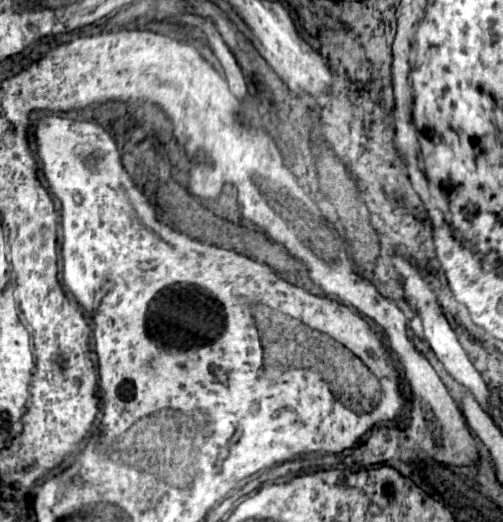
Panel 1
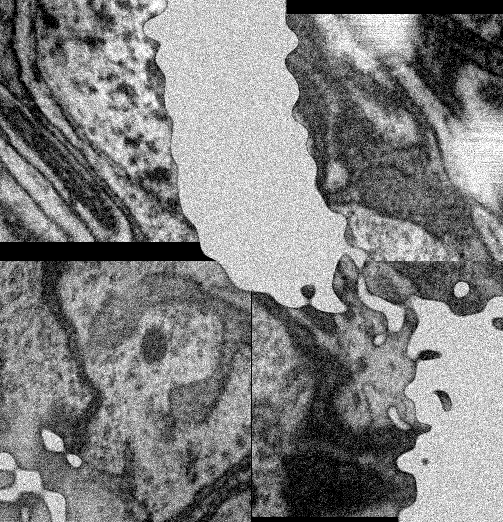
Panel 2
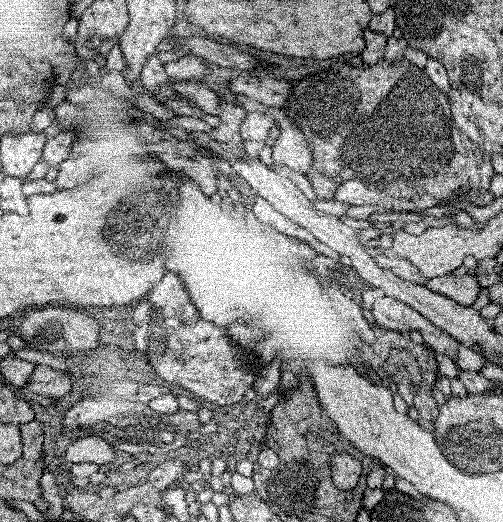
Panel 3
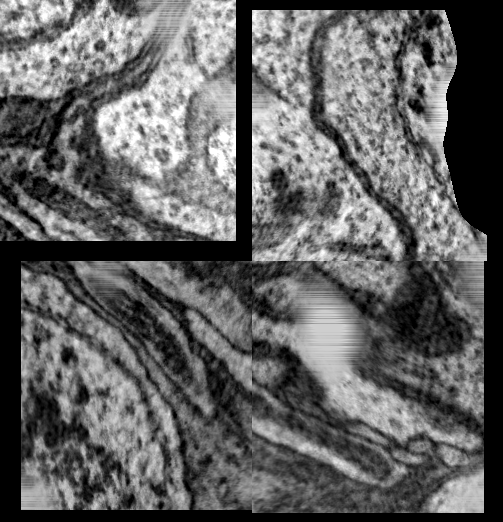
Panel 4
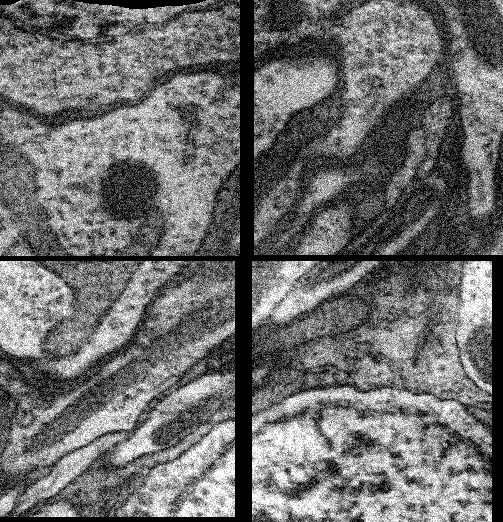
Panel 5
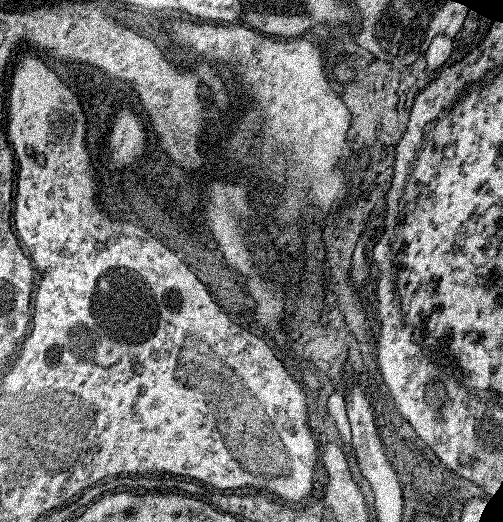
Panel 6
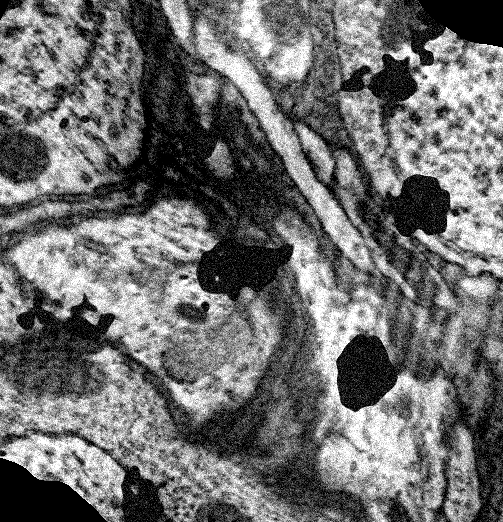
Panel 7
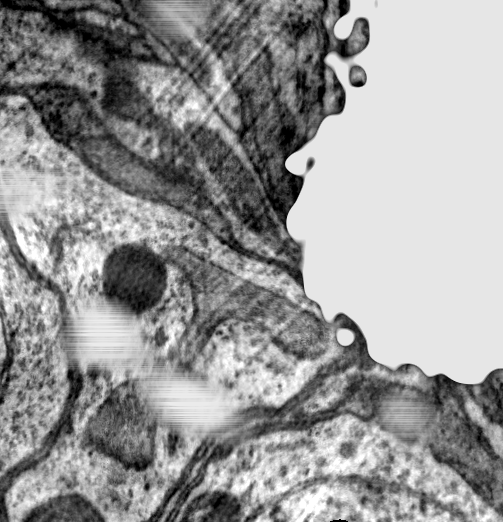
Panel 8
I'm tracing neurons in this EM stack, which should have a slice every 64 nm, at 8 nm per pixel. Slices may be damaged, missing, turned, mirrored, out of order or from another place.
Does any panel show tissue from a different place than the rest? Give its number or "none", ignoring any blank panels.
3

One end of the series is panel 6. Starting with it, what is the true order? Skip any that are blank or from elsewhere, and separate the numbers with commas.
6, 1, 8, 5, 4, 2, 7

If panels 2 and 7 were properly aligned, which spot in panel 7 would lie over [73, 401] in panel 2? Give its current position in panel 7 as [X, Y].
[102, 371]

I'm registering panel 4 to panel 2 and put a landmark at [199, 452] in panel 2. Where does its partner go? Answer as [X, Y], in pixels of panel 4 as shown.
[188, 68]

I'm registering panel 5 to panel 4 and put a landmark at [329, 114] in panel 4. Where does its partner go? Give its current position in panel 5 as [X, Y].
[50, 117]

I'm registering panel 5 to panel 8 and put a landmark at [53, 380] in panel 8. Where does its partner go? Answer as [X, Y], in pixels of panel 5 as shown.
[57, 85]

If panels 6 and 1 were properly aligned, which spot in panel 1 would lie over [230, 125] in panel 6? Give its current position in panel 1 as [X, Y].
[242, 90]

